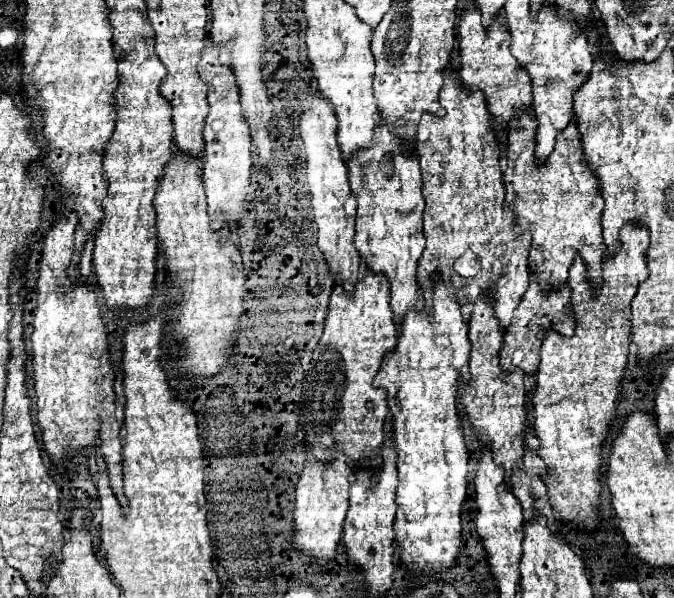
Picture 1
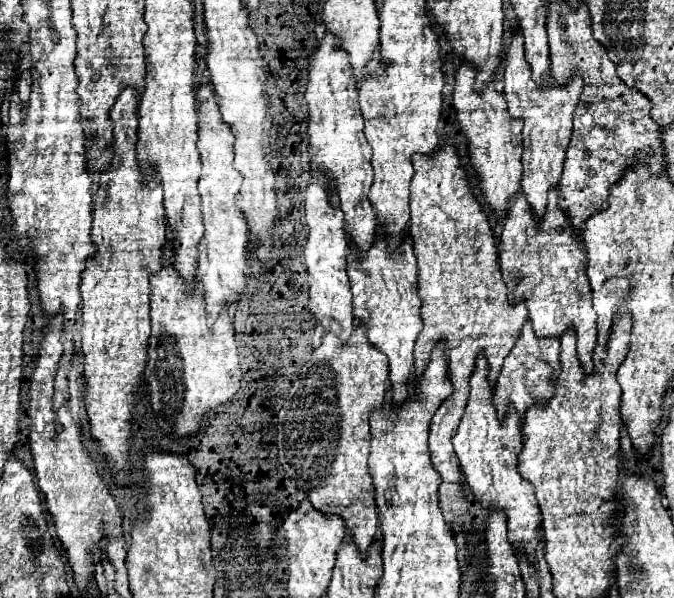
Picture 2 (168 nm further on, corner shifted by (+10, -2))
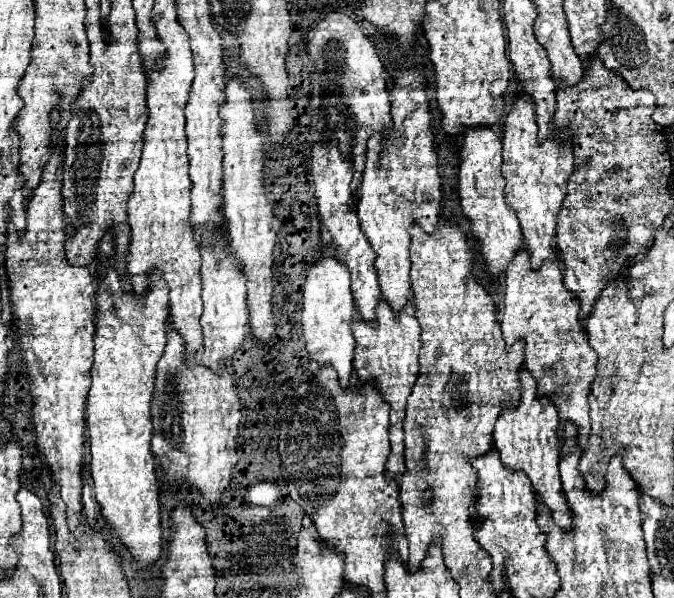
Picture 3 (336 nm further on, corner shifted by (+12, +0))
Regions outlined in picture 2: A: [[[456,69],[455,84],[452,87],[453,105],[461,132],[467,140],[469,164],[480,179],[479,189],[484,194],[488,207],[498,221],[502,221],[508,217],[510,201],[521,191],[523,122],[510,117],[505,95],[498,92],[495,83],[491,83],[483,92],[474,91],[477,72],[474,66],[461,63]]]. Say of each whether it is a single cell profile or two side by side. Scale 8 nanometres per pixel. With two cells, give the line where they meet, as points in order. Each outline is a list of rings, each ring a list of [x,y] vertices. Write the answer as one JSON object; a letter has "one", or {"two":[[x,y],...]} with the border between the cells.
{"A":"one"}

